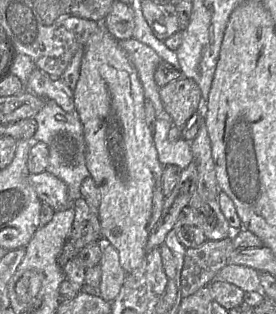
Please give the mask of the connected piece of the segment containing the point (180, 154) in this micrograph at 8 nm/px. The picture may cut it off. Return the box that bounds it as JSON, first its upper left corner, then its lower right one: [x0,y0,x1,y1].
[153,119,192,169]

